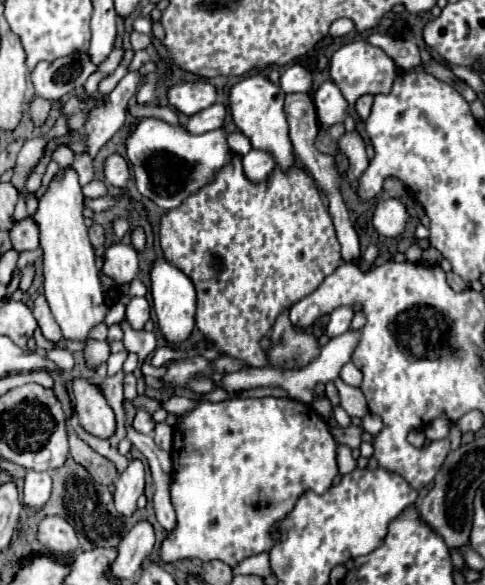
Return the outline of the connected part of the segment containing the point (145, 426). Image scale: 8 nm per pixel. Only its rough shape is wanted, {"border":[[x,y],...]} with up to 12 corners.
{"border":[[138,411],[132,427],[140,433],[154,431],[154,419],[146,411]]}

